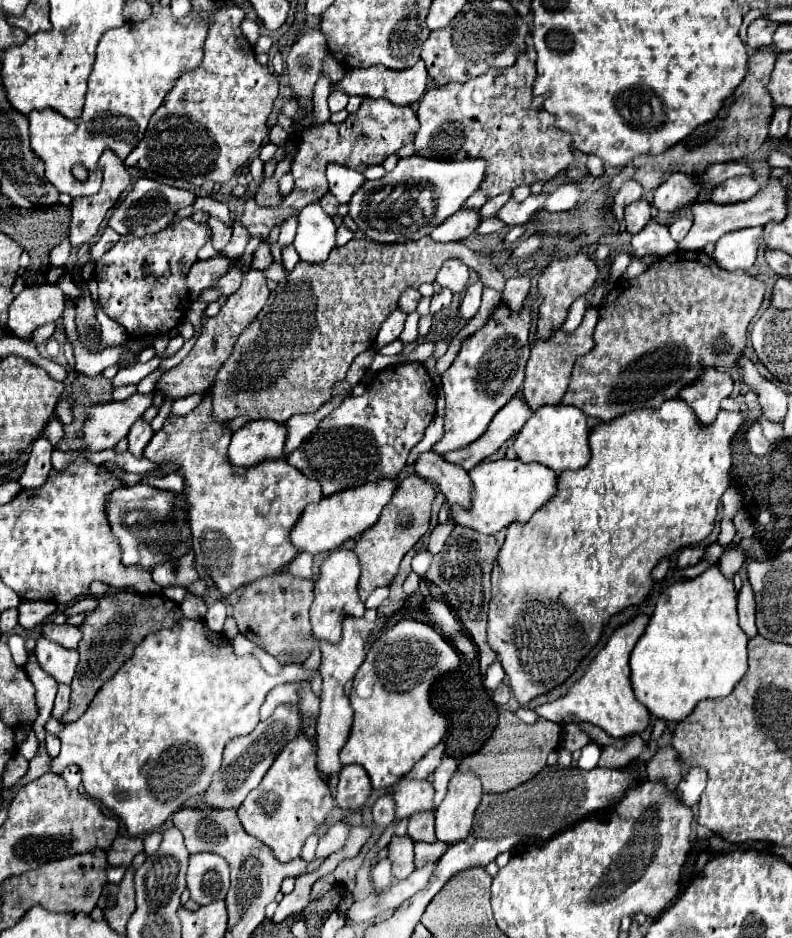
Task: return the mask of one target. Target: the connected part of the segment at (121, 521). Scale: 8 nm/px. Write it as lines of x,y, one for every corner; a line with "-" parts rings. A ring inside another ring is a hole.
146,484
124,486
110,492
106,502
106,518
122,550
124,564
138,564
144,570
166,562
170,556
178,558
192,550
192,534
188,530
186,512
172,510
172,492
158,490

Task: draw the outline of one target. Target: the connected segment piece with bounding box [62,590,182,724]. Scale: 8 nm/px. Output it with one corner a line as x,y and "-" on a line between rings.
116,592
114,596
104,596
98,600
96,610
84,614
84,622
78,626
82,632
82,640
78,644
80,662
72,680
72,696
70,696
70,710
62,718
64,724
74,722
80,718
88,704
92,702
94,694
100,690
100,686
116,674
116,670
132,656
132,650
136,644
142,642
144,636
168,628
176,624
182,618
182,612
176,602
168,600
166,596
158,594
136,594
136,592

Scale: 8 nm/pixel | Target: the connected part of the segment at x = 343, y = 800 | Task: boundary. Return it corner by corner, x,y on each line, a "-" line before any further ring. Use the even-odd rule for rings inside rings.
342,766
336,786
336,806
348,812
358,812
370,798
372,784
362,766

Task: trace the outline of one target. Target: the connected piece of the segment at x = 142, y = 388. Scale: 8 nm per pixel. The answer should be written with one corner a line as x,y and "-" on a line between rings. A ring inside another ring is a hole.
152,372
150,376
146,376
146,378
138,384
138,392
140,392
140,394
150,394
150,392
154,390
156,378
160,378
160,374
162,374
162,372

